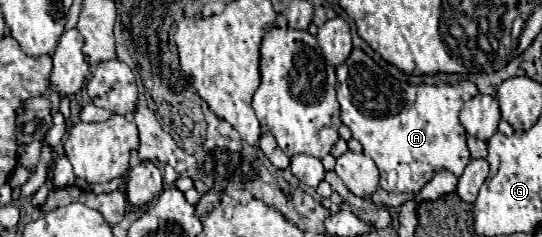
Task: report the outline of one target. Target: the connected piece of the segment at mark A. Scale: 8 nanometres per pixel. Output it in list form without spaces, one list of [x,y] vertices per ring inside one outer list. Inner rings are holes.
[[[353,48],[349,58],[345,60],[345,66],[347,66],[347,78],[341,80],[337,86],[337,100],[341,104],[341,122],[351,130],[353,138],[361,142],[363,154],[377,164],[381,174],[379,186],[383,190],[395,192],[395,194],[401,194],[401,192],[419,194],[419,190],[437,172],[447,170],[447,172],[453,172],[455,176],[463,174],[465,166],[471,162],[471,154],[467,148],[467,132],[459,122],[459,110],[467,100],[479,94],[473,82],[461,80],[457,84],[439,84],[439,86],[421,84],[417,88],[415,84],[393,78],[361,48]]]

